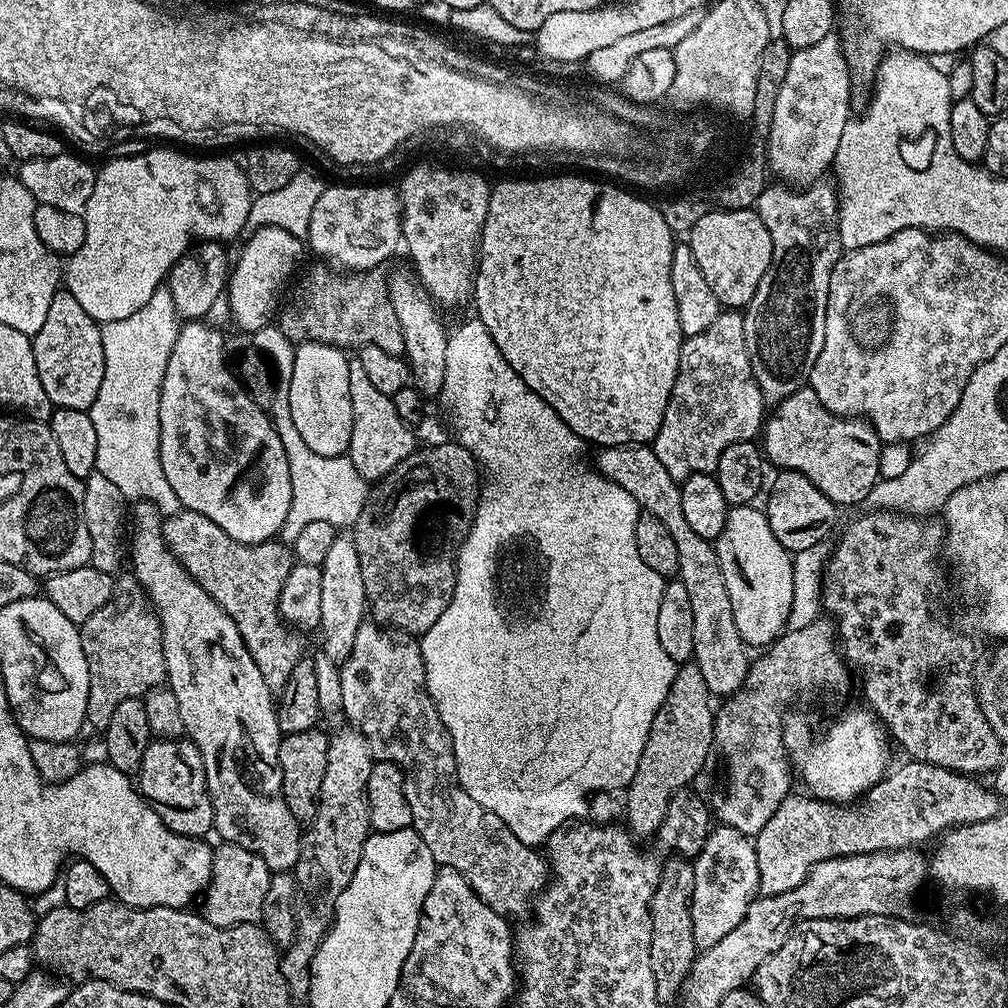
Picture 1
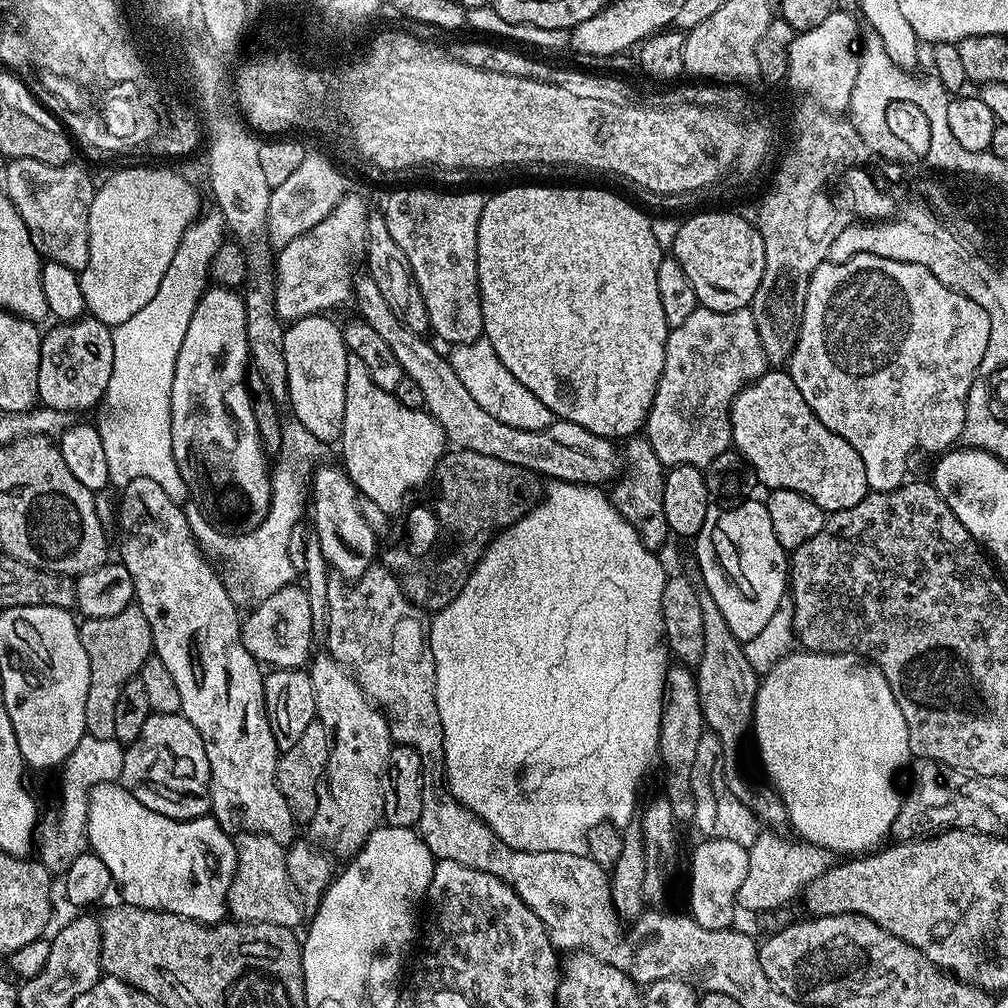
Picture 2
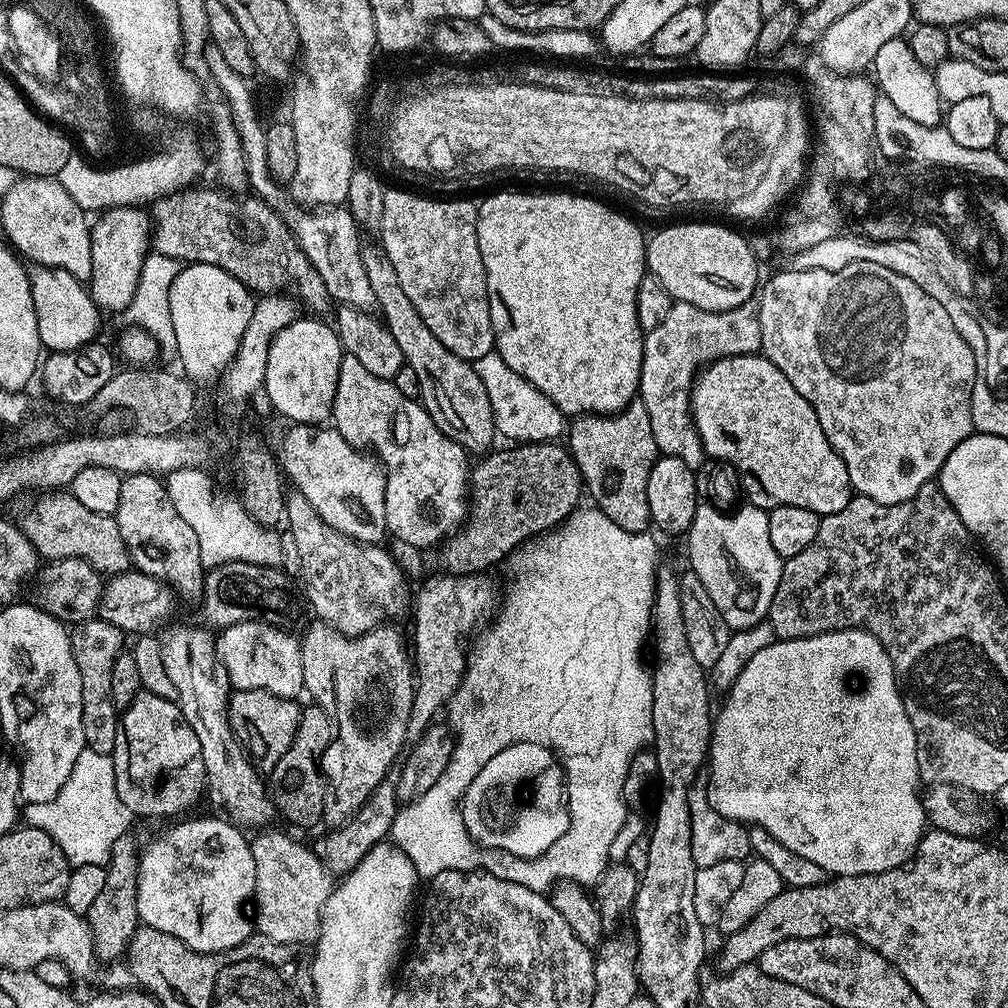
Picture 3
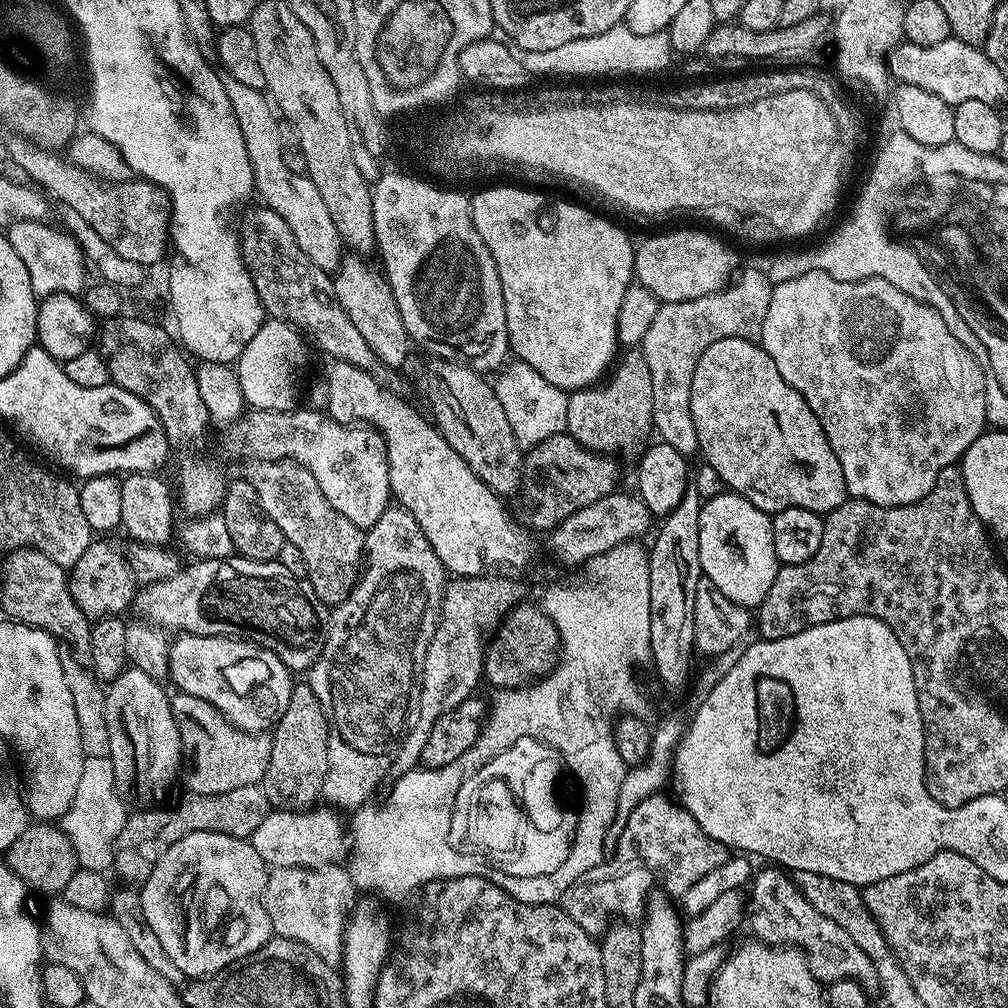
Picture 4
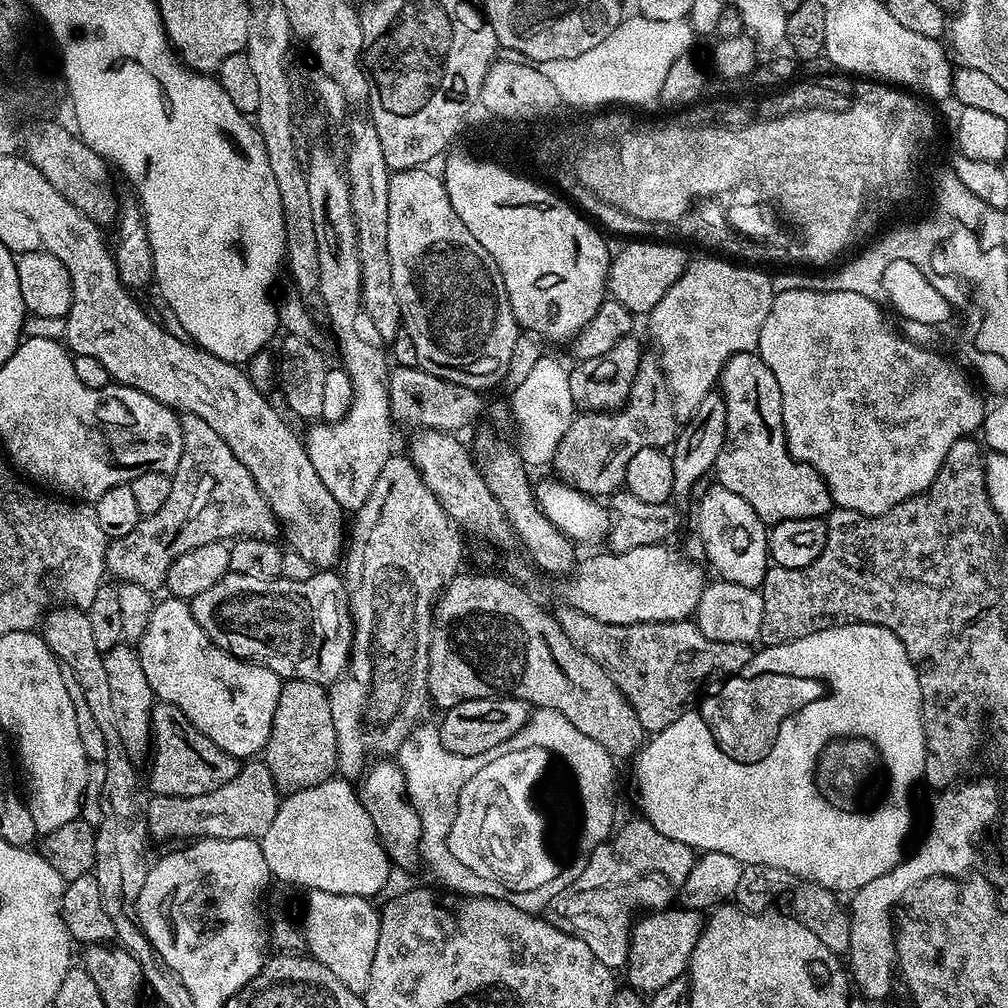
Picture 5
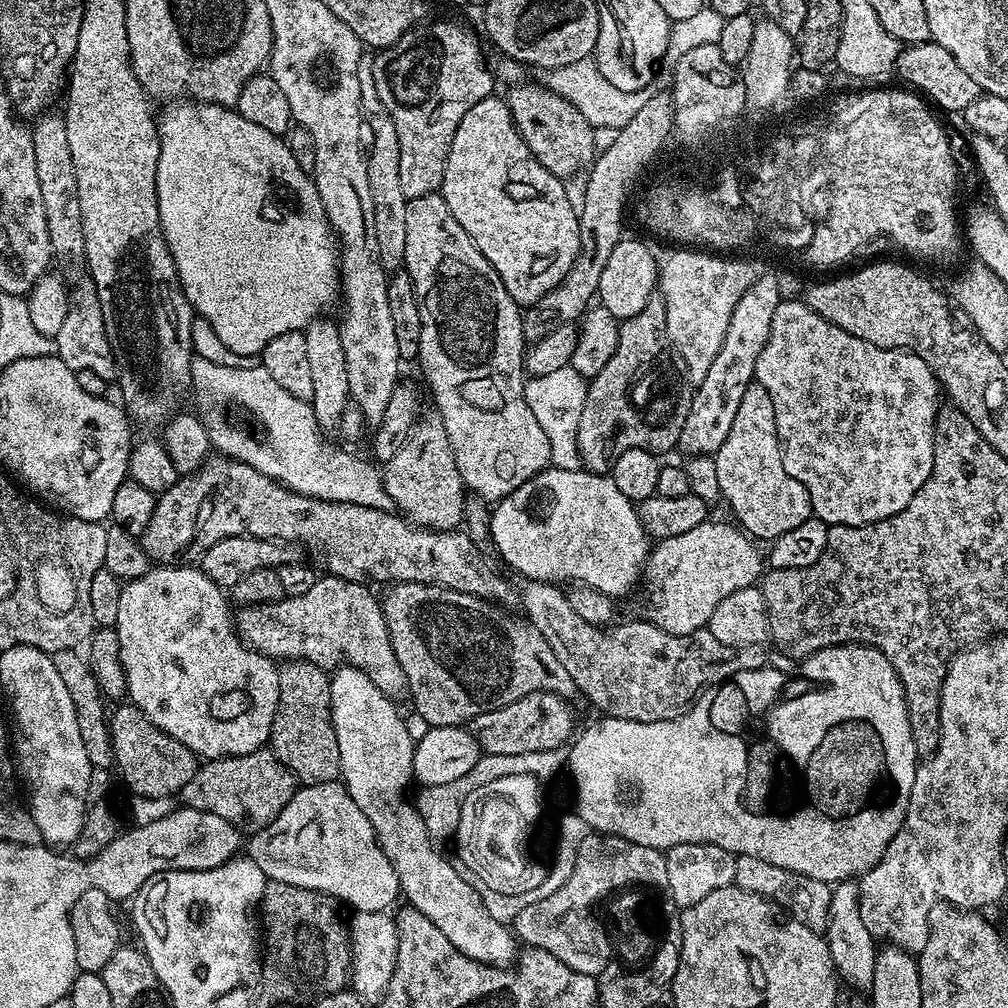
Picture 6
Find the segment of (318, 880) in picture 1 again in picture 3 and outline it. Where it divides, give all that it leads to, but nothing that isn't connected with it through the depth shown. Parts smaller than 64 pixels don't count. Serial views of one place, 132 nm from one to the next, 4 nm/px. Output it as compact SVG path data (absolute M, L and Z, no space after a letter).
M316 618L313 621L300 640L302 678L304 692L312 695L316 699L313 701L334 718L332 745L325 750L324 757L320 760L320 770L324 773L326 785L323 823L328 824L329 829L334 829L342 827L367 802L380 781L389 775L392 763L394 768L405 747L408 740L408 719L412 709L414 660L406 647L405 637L403 640L396 628L381 626L363 632L360 636L347 636L324 620Z

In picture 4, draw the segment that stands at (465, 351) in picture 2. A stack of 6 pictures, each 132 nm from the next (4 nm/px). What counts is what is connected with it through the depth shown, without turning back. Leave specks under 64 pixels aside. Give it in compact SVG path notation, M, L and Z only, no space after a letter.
M513 359L503 365L496 378L494 387L498 394L498 402L502 402L502 411L506 413L510 430L514 430L514 438L521 450L533 448L536 441L565 431L568 393L558 386L550 386L550 382L546 382L546 378L542 378L542 374L534 370L534 366L526 366L526 362Z

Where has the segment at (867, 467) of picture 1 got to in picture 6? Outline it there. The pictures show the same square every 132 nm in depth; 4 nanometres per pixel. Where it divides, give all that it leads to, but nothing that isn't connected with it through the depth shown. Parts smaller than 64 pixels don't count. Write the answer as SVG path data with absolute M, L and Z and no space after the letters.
M752 383L746 394L742 394L742 403L738 406L734 426L730 426L730 434L726 434L726 442L722 442L722 446L714 453L714 459L721 497L725 501L728 499L728 504L736 515L735 523L749 537L771 542L786 534L786 530L794 530L794 526L802 526L802 522L813 519L812 503L810 494L806 494L806 486L802 486L798 478L790 478L790 474L786 474L786 466L782 466L780 443L774 422L774 402L770 402L770 394L766 394L761 384Z

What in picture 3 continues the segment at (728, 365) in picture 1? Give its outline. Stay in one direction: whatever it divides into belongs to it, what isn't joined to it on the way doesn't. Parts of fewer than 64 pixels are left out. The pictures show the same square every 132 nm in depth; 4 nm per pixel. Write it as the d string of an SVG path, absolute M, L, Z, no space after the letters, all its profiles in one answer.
M749 302L725 312L698 310L698 306L673 303L666 318L646 333L641 354L638 398L646 406L646 414L650 414L650 430L654 434L657 453L682 458L686 466L699 469L706 457L696 425L692 423L690 397L700 369L724 356L747 356L760 351L760 314L755 303Z

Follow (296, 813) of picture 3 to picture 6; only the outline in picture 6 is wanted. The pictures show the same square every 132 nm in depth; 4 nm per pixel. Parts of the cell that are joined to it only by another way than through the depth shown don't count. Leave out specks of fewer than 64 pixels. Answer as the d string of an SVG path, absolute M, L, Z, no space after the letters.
M290 660L279 665L278 706L272 723L270 750L296 775L301 785L321 784L341 779L338 738L334 734L332 707L330 706L330 676L325 669L314 666L314 662Z

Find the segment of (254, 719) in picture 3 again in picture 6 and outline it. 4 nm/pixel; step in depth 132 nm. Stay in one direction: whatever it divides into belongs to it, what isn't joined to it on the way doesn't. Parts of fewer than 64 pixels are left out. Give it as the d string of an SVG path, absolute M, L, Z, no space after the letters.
M120 702L111 709L108 733L112 739L112 759L115 771L120 771L124 784L145 800L163 800L179 793L181 786L196 778L198 758L178 738L172 738L154 726L131 702Z

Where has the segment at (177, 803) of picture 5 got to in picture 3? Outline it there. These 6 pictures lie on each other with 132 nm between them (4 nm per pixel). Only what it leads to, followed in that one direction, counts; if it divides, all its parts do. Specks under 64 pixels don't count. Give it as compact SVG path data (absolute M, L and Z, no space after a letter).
M132 834L119 837L113 844L111 856L106 865L106 882L98 898L90 905L86 919L92 930L92 945L97 961L112 960L127 949L133 933L138 927L136 915L136 871L140 868L138 844Z

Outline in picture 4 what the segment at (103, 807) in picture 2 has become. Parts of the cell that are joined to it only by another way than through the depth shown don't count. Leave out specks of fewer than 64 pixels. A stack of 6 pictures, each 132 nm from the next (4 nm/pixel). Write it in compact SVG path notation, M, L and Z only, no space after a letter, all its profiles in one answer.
M195 832L186 834L158 858L150 878L140 893L144 921L154 930L162 950L178 966L181 977L207 978L217 975L252 956L266 941L273 939L272 923L264 909L264 887L269 869L265 857L251 839L239 840L230 834Z

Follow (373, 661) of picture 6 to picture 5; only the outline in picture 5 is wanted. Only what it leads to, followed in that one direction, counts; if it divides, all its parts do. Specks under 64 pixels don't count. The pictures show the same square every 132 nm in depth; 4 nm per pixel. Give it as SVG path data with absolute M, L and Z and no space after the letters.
M316 570L309 581L290 581L283 578L267 580L261 576L228 572L222 578L218 578L218 582L214 582L214 586L210 586L210 590L202 590L202 594L193 596L190 603L198 626L202 626L202 630L206 630L212 643L230 656L237 656L238 659L246 660L249 664L260 664L263 668L268 668L275 676L279 676L281 681L301 680L330 686L335 680L339 680L345 675L348 658L352 654L352 611L348 609L348 591L344 588L343 579L335 571Z

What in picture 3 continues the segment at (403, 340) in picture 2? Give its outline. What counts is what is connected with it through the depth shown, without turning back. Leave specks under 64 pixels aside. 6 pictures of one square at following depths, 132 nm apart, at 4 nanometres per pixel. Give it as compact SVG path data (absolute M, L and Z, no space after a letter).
M309 207L307 210L296 210L290 218L292 235L306 254L310 266L318 270L318 278L326 286L329 297L337 305L361 308L363 312L372 312L376 308L374 290L370 290L370 278L366 278L362 266L360 249L361 240L356 238L358 225L347 207Z

